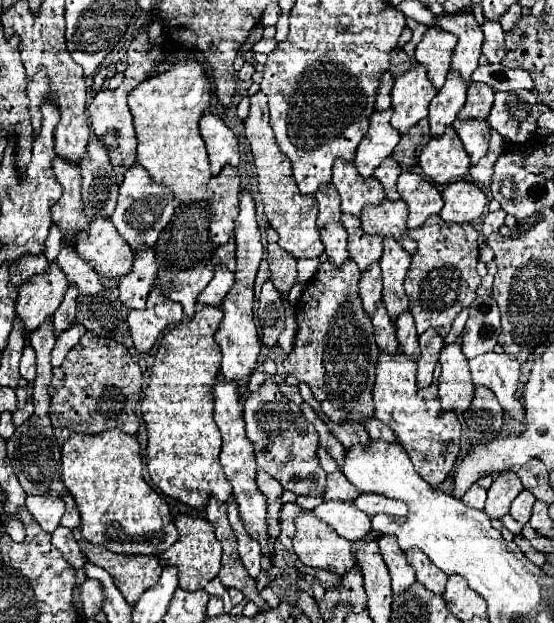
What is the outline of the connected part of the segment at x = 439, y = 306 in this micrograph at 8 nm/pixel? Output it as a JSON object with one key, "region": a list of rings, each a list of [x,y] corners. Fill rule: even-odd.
{"region":[[[439,214],[427,218],[421,228],[409,230],[409,236],[417,242],[417,252],[407,272],[405,292],[409,298],[409,312],[415,318],[417,334],[427,328],[435,328],[441,336],[447,336],[457,314],[471,306],[475,290],[481,284],[477,274],[477,230],[471,224],[447,224]]]}

